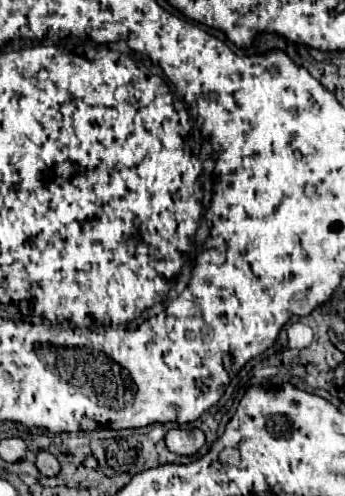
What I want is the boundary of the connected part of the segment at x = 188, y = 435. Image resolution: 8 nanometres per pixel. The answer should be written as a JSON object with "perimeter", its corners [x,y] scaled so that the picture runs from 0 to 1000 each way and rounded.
{"perimeter":[[[513,863],[513,867],[484,871],[478,891],[484,891],[484,903],[496,911],[525,915],[525,919],[559,919],[588,903],[594,875],[577,863],[559,863],[559,867]]]}

